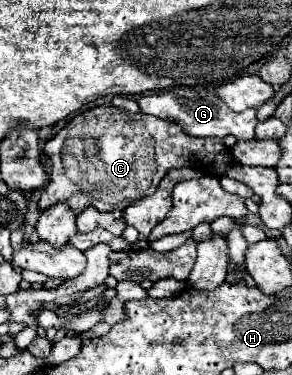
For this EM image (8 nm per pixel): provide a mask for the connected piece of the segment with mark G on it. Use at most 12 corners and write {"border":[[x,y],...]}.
{"border":[[213,91],[143,95],[141,113],[195,137],[255,139],[255,109],[235,113]]}

